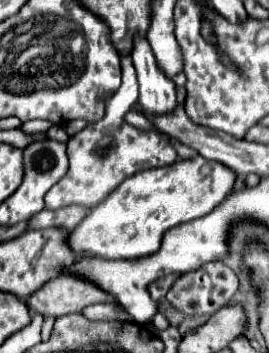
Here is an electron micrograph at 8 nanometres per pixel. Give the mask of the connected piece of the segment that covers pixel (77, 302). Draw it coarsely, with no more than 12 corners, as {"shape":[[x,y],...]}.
{"shape":[[61,274],[27,298],[43,316],[81,312],[115,296],[77,274]]}

